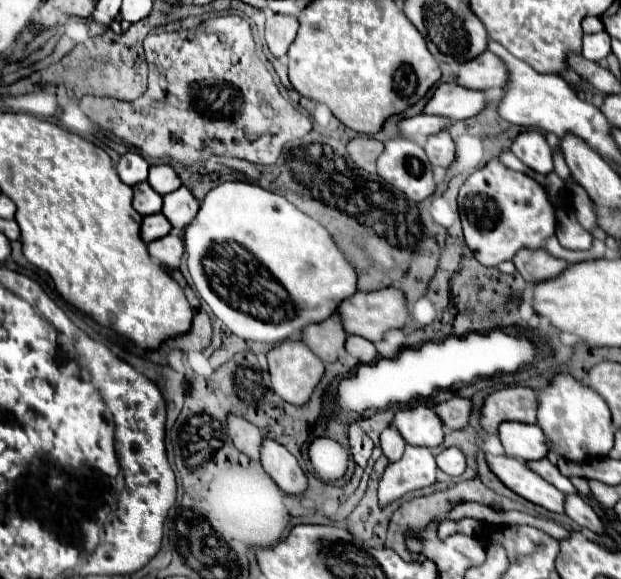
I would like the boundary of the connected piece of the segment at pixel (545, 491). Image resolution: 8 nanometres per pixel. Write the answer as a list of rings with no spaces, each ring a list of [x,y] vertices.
[[[487,454],[487,464],[499,476],[499,480],[519,496],[551,512],[565,512],[565,494],[553,484],[545,482],[539,474],[533,474],[533,470],[529,470],[527,464],[523,464],[521,460],[515,460],[511,456]]]

